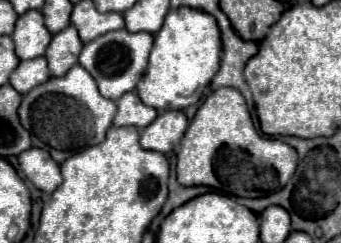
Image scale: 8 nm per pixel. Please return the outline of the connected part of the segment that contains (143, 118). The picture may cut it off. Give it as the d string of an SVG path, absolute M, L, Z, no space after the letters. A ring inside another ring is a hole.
M135 91L125 93L119 101L117 101L117 115L113 119L115 127L125 127L125 125L133 125L133 127L147 127L153 119L157 117L157 111L153 107L147 107L141 103L141 99L137 97Z

